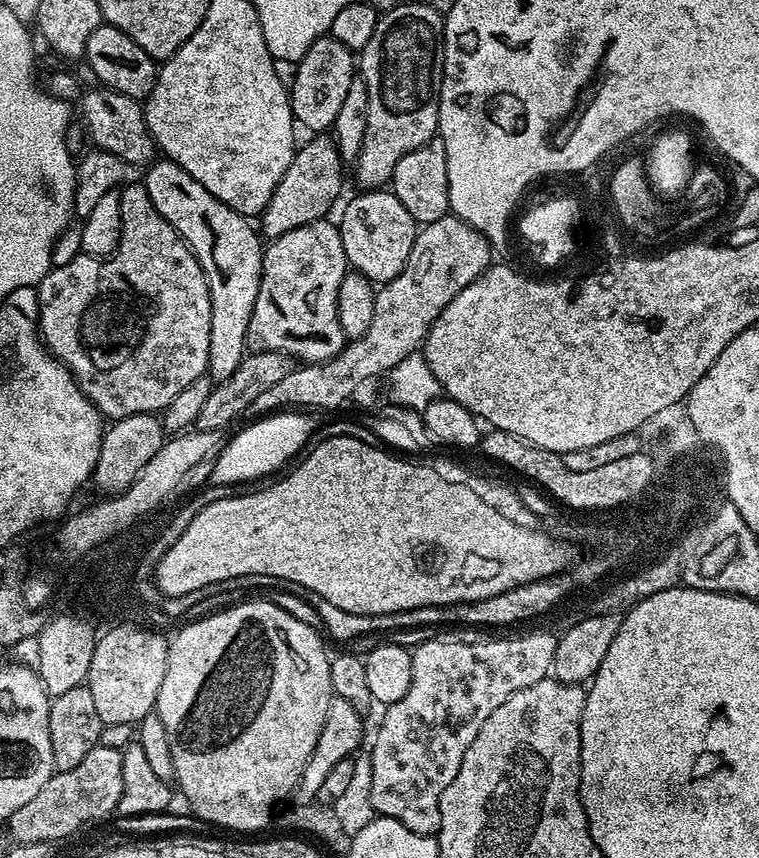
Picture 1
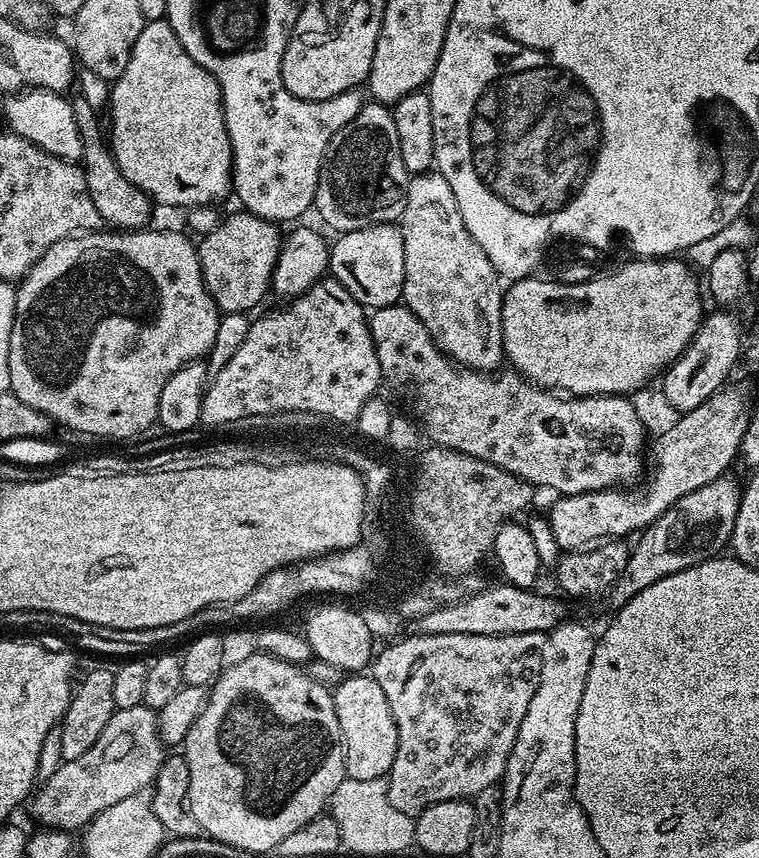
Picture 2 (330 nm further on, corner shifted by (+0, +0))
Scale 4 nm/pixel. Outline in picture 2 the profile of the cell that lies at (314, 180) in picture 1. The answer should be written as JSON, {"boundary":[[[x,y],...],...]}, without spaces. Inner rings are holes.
{"boundary":[[[236,210],[233,216],[225,215],[214,230],[199,237],[198,251],[204,285],[221,313],[251,313],[251,308],[258,307],[264,295],[269,295],[282,243],[280,228],[279,223]]]}

